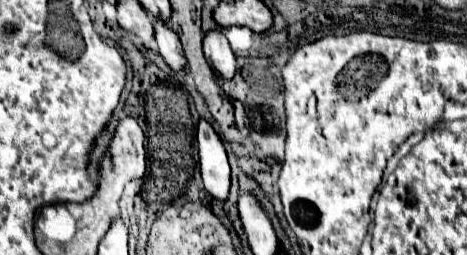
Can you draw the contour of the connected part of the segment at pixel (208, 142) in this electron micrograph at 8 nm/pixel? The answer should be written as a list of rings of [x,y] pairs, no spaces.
[[[199,120],[197,142],[199,142],[199,168],[201,168],[203,188],[213,200],[223,204],[229,198],[229,186],[231,186],[229,172],[231,170],[229,170],[223,142],[207,120]]]

